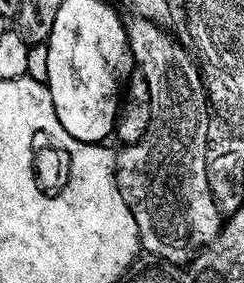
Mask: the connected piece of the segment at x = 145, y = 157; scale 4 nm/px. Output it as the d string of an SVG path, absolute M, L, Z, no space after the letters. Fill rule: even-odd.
M134 16L127 25L129 50L133 53L136 68L147 79L147 91L151 95L151 123L143 139L134 145L126 145L116 154L117 186L121 188L127 207L137 224L141 236L141 249L162 261L185 263L191 255L206 248L221 232L223 215L217 210L215 199L209 190L209 172L205 162L207 127L211 110L205 95L205 83L201 71L188 49L177 40L168 28L156 25L145 17Z

